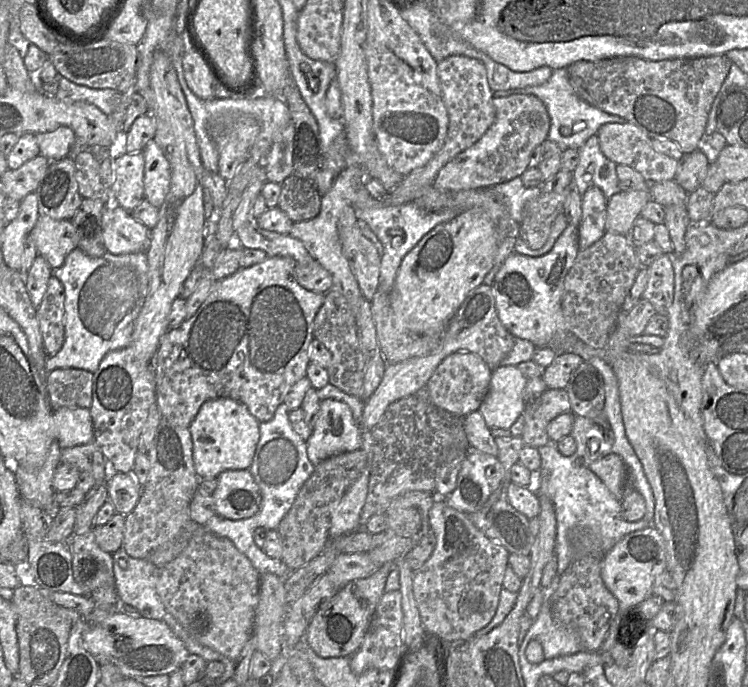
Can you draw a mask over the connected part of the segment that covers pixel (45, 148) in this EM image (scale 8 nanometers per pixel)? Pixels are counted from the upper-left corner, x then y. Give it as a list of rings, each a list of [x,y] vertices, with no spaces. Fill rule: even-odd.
[[[61,126],[53,132],[38,133],[36,138],[40,156],[50,161],[60,161],[68,157],[77,142],[75,132],[67,126]]]

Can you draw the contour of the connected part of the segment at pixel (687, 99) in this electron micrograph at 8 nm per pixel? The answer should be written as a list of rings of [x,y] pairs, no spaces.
[[[724,54],[651,61],[614,57],[579,61],[568,68],[575,93],[588,104],[637,126],[652,140],[675,142],[684,154],[698,149],[712,104],[732,61]]]

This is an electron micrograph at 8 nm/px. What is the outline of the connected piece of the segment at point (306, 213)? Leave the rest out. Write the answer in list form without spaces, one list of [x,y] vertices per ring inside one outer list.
[[[291,176],[282,184],[278,206],[294,223],[310,221],[320,212],[321,198],[312,181]]]

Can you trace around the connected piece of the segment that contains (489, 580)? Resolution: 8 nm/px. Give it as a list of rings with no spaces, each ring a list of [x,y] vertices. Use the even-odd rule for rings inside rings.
[[[436,497],[436,501],[429,512],[429,524],[430,530],[436,537],[436,546],[431,557],[423,564],[420,569],[414,571],[412,581],[414,599],[418,607],[423,627],[433,637],[439,636],[448,642],[455,640],[469,640],[470,638],[474,637],[479,630],[486,627],[496,614],[500,593],[503,589],[503,579],[505,570],[508,567],[508,558],[510,553],[503,546],[490,540],[479,529],[477,529],[470,520],[468,514],[459,512],[449,507],[445,504],[443,499]]]

